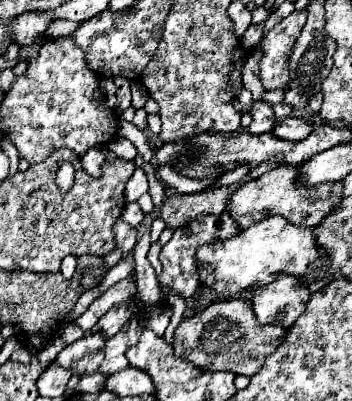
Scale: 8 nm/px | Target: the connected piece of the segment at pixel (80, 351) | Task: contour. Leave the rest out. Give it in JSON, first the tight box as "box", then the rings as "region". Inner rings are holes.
{"box":[52,332,104,376],"region":[[[96,332],[90,336],[84,336],[60,350],[60,354],[54,358],[52,364],[64,366],[66,370],[72,370],[78,376],[90,376],[98,370],[98,366],[104,360],[104,334]]]}

